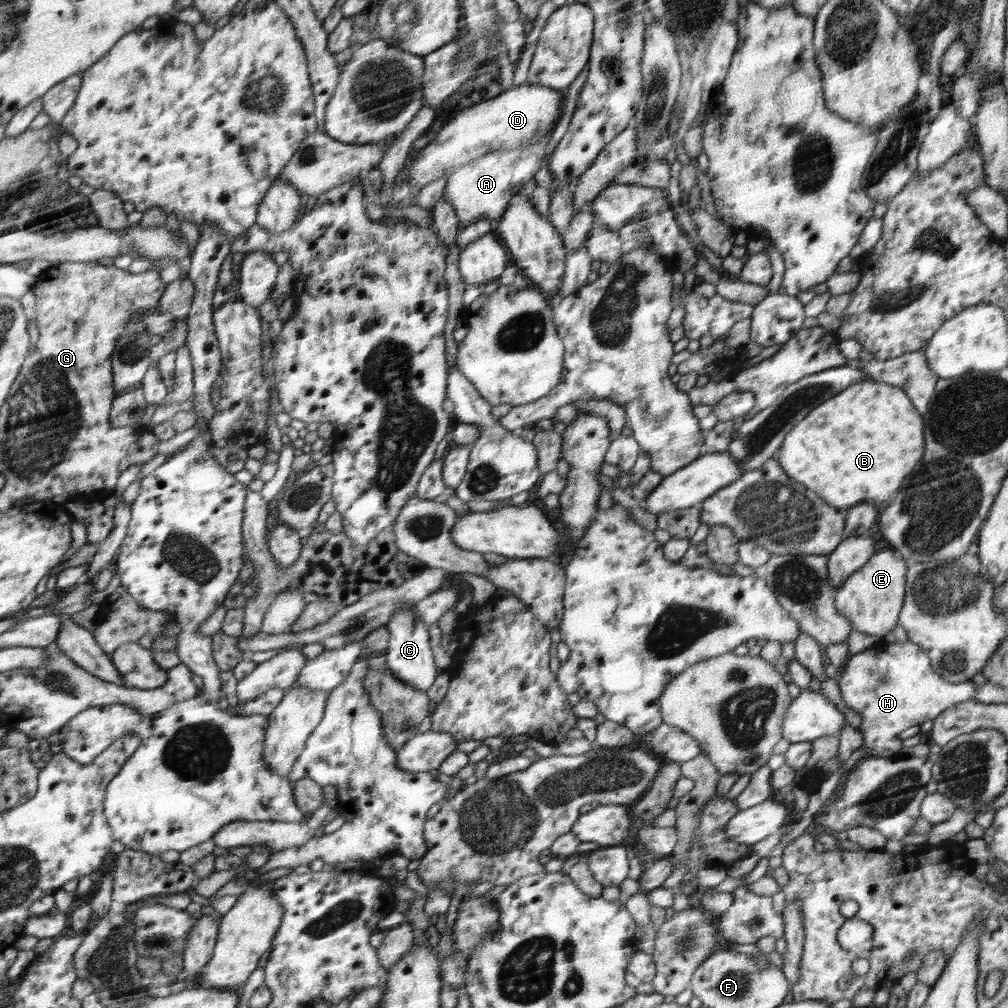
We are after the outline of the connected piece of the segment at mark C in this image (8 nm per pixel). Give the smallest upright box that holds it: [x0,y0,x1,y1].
[385,606,438,692]

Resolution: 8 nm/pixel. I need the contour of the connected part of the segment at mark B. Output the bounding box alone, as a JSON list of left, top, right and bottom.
[780,379,924,508]

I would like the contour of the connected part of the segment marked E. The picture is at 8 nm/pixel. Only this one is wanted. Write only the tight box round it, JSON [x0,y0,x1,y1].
[835,550,908,638]

